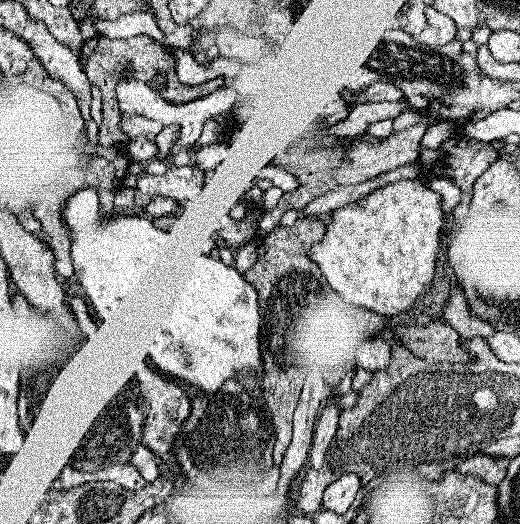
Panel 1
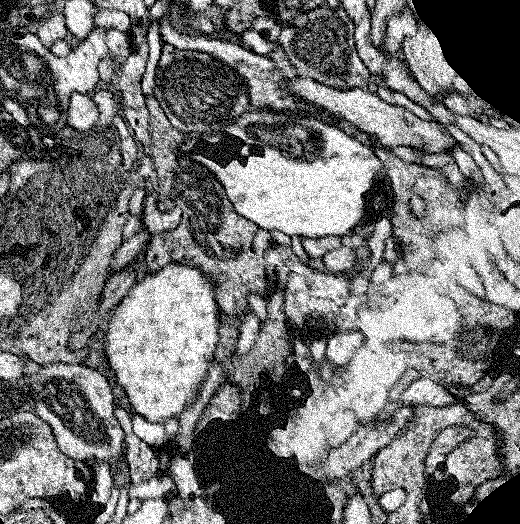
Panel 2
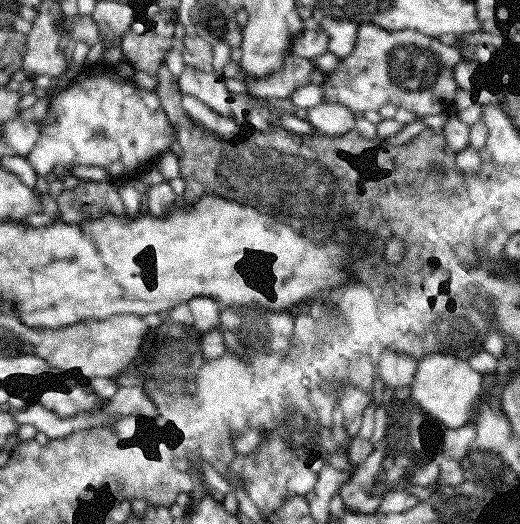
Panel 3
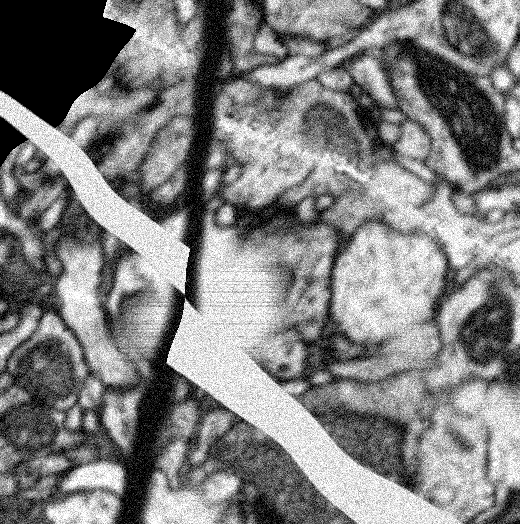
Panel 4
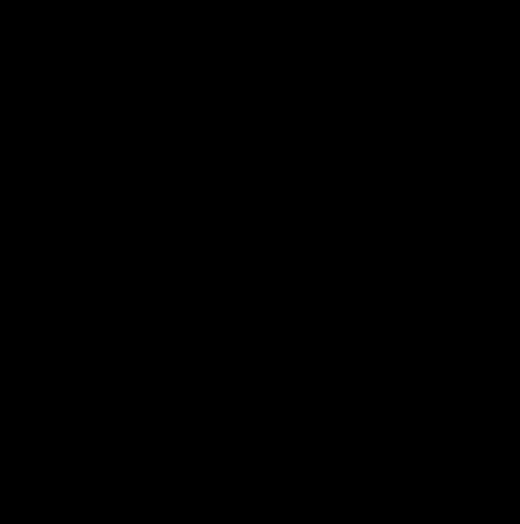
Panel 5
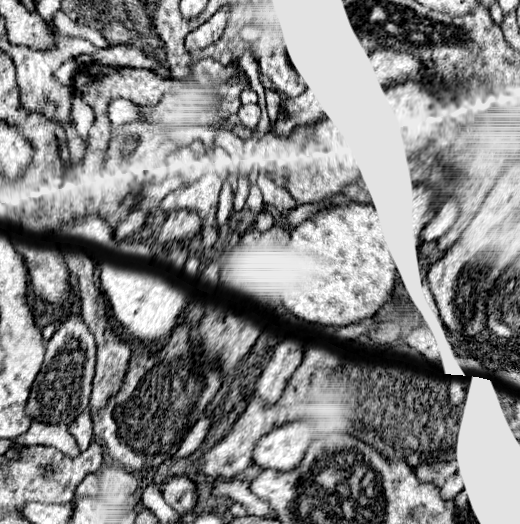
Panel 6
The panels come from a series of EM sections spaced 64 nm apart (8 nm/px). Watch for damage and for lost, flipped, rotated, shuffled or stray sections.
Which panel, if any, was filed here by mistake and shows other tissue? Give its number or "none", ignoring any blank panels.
3

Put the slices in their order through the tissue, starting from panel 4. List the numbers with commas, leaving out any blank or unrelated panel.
4, 2, 1, 6

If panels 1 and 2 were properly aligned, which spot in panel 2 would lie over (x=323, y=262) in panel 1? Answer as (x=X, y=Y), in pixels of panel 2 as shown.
(x=214, y=278)

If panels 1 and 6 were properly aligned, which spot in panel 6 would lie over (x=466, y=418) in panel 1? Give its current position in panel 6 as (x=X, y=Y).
(x=434, y=413)

